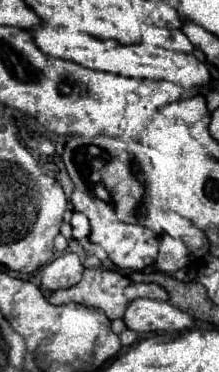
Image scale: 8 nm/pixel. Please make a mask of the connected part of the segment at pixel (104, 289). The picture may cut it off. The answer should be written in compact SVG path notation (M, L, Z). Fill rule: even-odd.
M87 268L85 274L83 274L83 280L67 290L55 290L51 296L49 296L49 302L51 304L67 304L67 302L75 302L75 304L83 304L83 306L93 306L93 308L99 308L107 314L107 318L115 320L115 318L121 318L127 304L139 296L145 296L145 298L155 298L155 300L167 300L167 292L157 286L157 284L135 284L131 282L129 278L125 278L123 274L119 272L113 272L113 270L99 270L99 268Z

